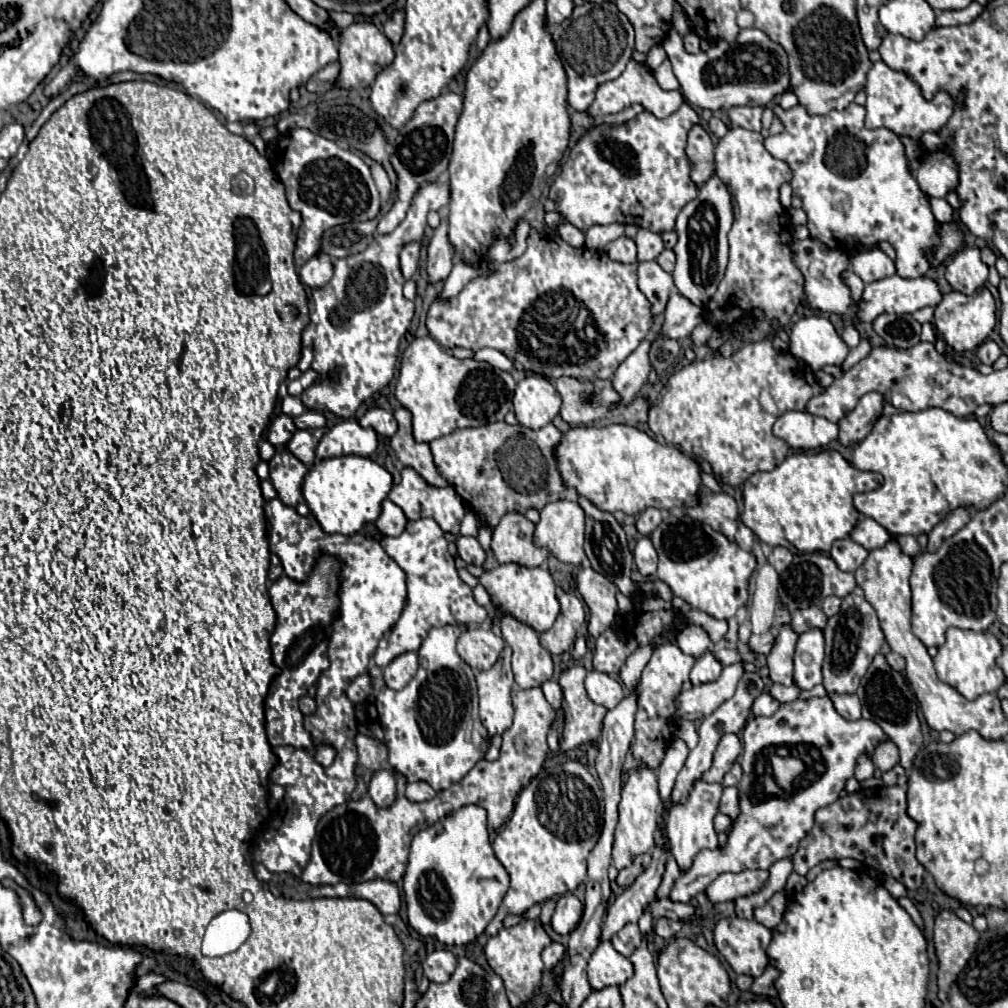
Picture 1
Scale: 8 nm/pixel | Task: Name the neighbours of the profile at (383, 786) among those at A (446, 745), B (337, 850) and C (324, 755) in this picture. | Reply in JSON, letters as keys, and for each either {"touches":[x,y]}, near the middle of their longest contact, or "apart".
{"A":{"touches":[392,769]},"B":{"touches":[379,806]},"C":"apart"}

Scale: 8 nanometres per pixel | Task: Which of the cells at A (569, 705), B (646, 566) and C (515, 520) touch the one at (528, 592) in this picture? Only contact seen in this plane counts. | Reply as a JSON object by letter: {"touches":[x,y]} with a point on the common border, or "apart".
{"A":"apart","B":"apart","C":{"touches":[521,564]}}

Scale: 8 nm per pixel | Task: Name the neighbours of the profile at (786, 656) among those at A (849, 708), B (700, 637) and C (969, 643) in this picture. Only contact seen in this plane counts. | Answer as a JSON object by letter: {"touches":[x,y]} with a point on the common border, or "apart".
{"A":"apart","B":"apart","C":"apart"}

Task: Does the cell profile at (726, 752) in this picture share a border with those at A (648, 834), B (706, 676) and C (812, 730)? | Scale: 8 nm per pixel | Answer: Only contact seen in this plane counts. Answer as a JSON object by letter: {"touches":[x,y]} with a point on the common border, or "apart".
{"A":"apart","B":"apart","C":{"touches":[742,749]}}

